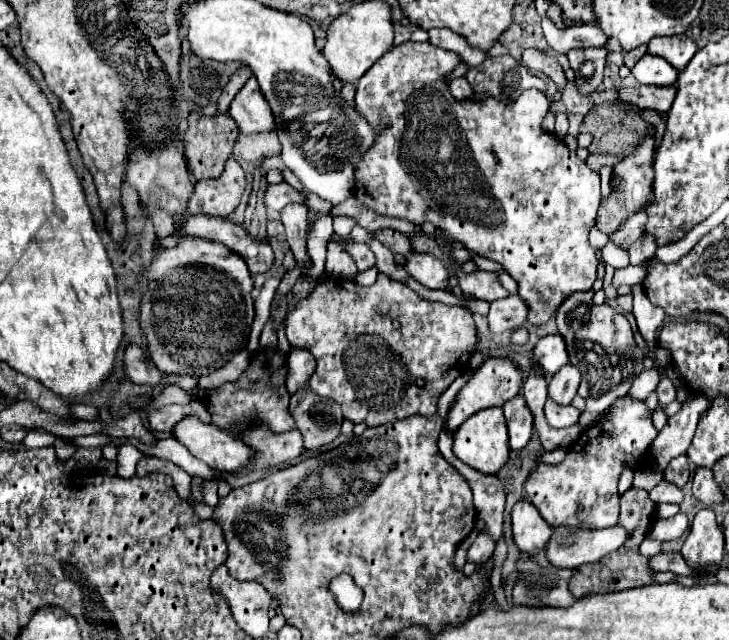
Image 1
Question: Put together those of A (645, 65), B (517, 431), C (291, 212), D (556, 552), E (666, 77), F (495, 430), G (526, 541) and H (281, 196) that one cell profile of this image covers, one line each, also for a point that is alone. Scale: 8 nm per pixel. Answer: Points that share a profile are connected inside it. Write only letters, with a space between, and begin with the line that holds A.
A E
B
C
D
F
G
H

